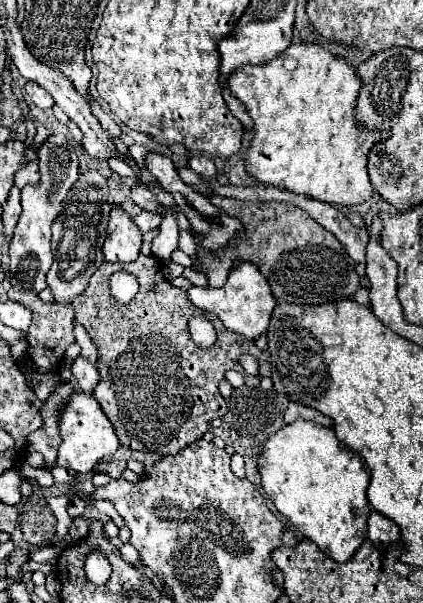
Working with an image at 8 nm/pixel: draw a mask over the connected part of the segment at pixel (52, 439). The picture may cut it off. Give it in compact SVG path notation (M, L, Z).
M64 384L62 388L58 388L58 392L42 406L42 418L44 418L42 428L38 428L28 436L28 448L44 456L46 468L56 466L56 452L58 444L62 442L62 438L58 436L58 404L62 404L62 400L70 396L70 392L72 384Z

